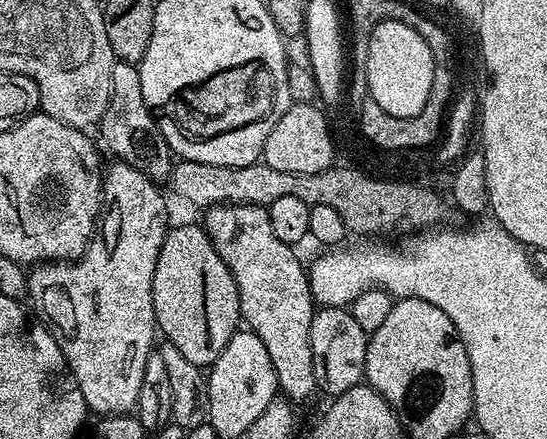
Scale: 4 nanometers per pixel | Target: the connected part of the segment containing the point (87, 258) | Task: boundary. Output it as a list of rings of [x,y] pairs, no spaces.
[[[114,162],[114,165],[107,167],[104,172],[102,182],[102,199],[105,201],[104,211],[96,225],[96,231],[90,238],[90,244],[86,248],[85,254],[80,259],[73,262],[43,262],[31,267],[28,272],[25,291],[30,292],[30,300],[34,303],[34,308],[46,319],[46,324],[51,328],[53,339],[58,341],[58,349],[62,351],[62,360],[67,364],[69,375],[73,376],[78,383],[80,394],[84,398],[87,409],[91,413],[99,412],[99,417],[105,418],[111,414],[130,414],[135,411],[138,395],[142,389],[142,379],[144,378],[144,366],[152,354],[150,348],[154,344],[156,337],[156,325],[154,323],[154,307],[152,306],[152,278],[156,270],[156,258],[160,254],[160,246],[164,242],[168,231],[166,224],[166,200],[162,197],[162,192],[157,183],[149,180],[140,170],[121,162]]]

